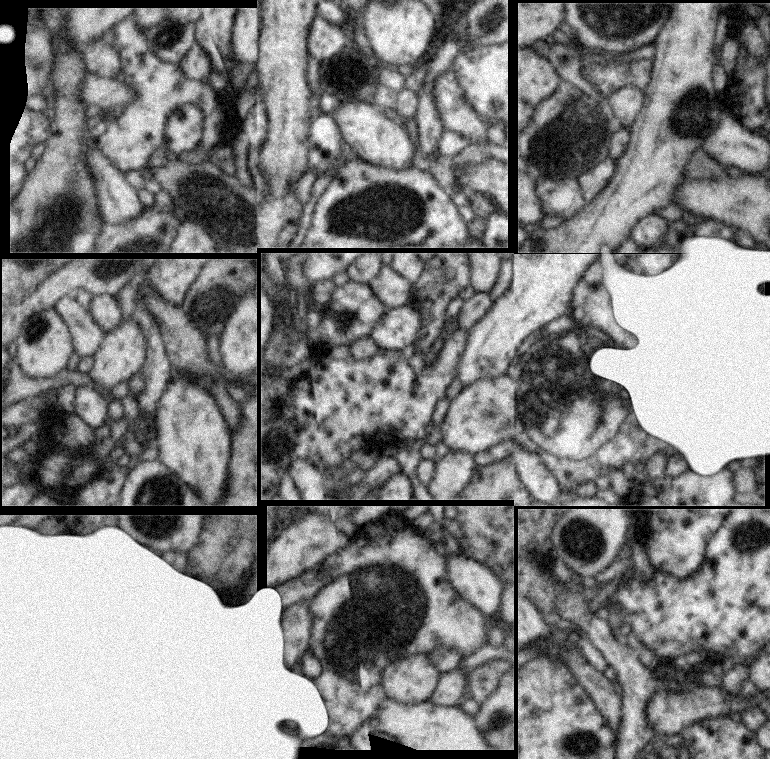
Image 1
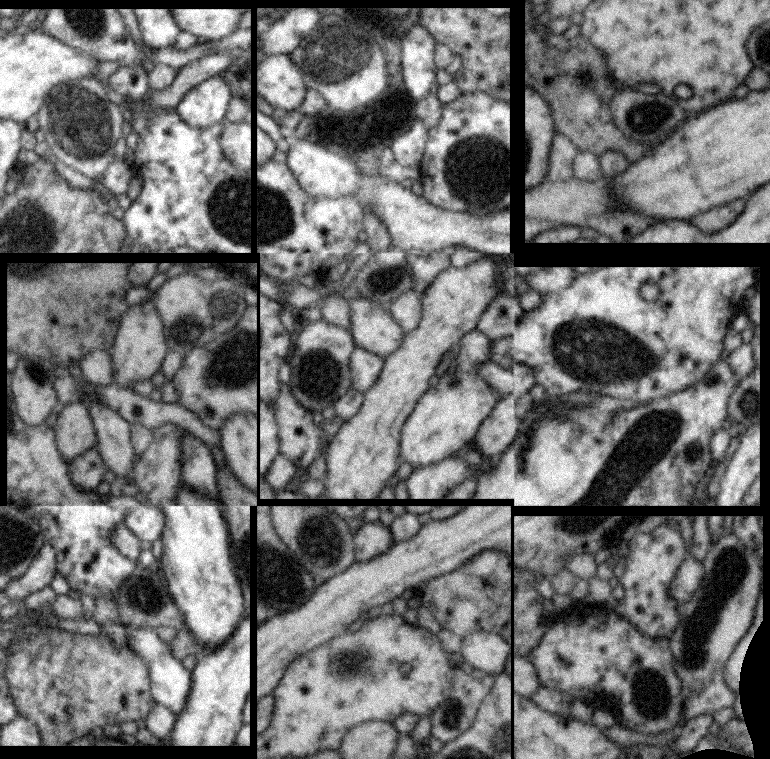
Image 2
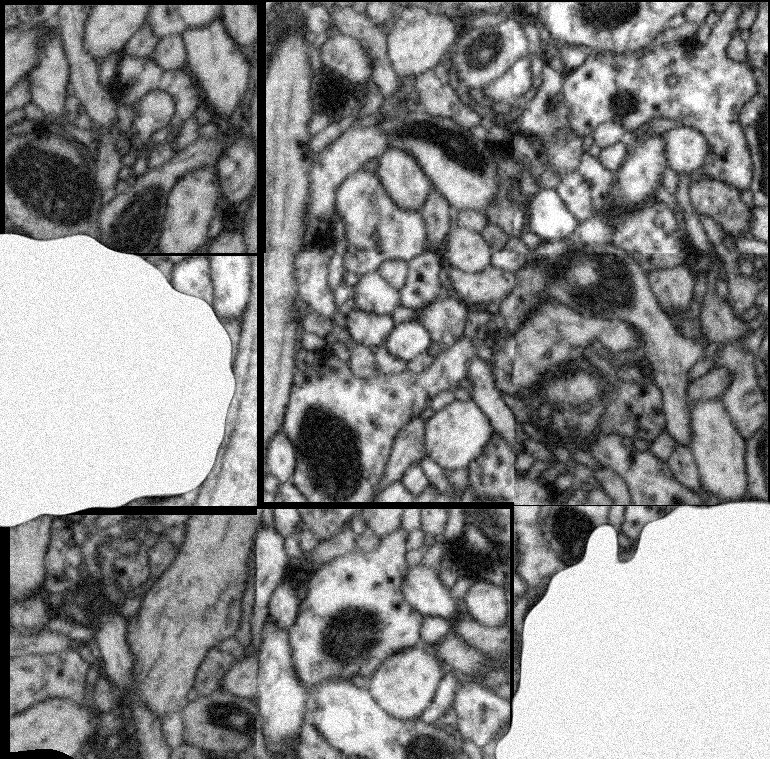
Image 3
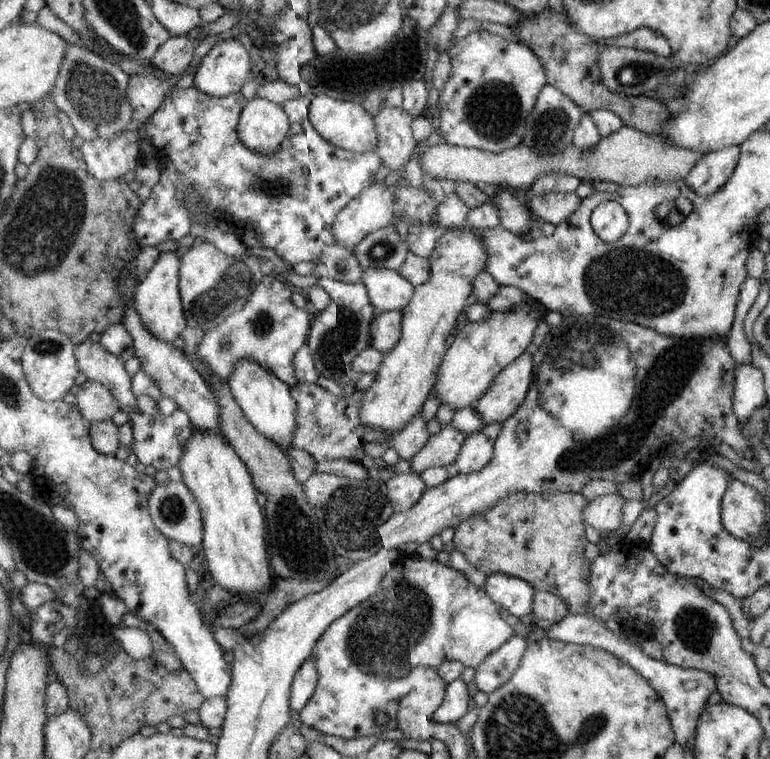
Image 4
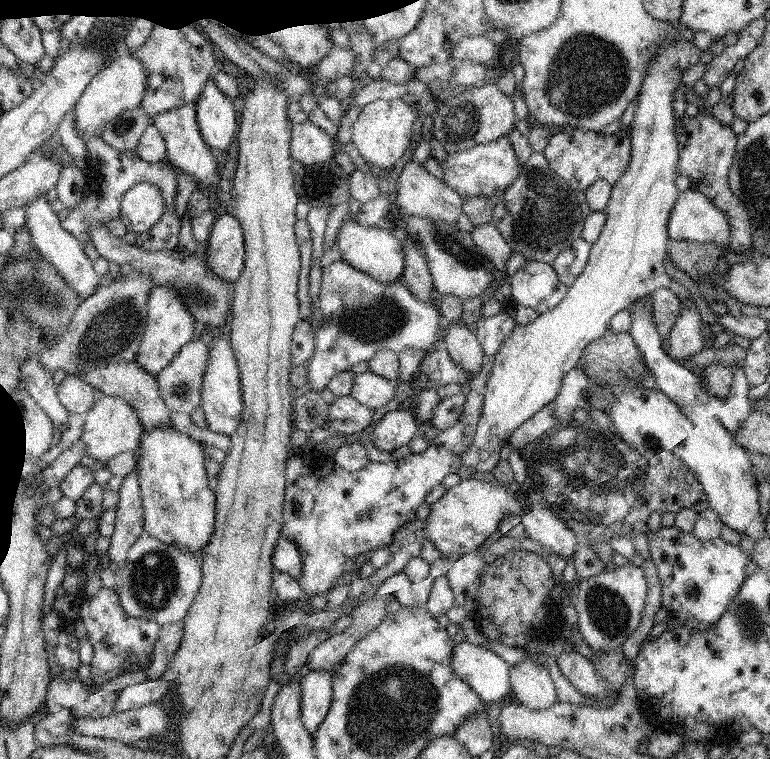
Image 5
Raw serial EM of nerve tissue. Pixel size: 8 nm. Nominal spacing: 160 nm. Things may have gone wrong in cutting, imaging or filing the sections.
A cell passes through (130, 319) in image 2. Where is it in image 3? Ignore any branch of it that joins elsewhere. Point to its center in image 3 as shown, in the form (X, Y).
(192, 206)

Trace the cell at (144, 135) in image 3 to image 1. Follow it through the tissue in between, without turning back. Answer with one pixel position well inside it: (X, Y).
(186, 127)

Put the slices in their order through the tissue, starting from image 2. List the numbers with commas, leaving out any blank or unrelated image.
2, 4, 1, 5, 3

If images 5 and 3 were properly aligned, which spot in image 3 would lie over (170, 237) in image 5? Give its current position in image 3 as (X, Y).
(187, 143)

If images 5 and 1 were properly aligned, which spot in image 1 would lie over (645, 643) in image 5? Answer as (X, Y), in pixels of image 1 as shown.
(623, 573)

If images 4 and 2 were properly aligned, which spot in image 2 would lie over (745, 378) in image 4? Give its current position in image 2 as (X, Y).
(715, 458)

